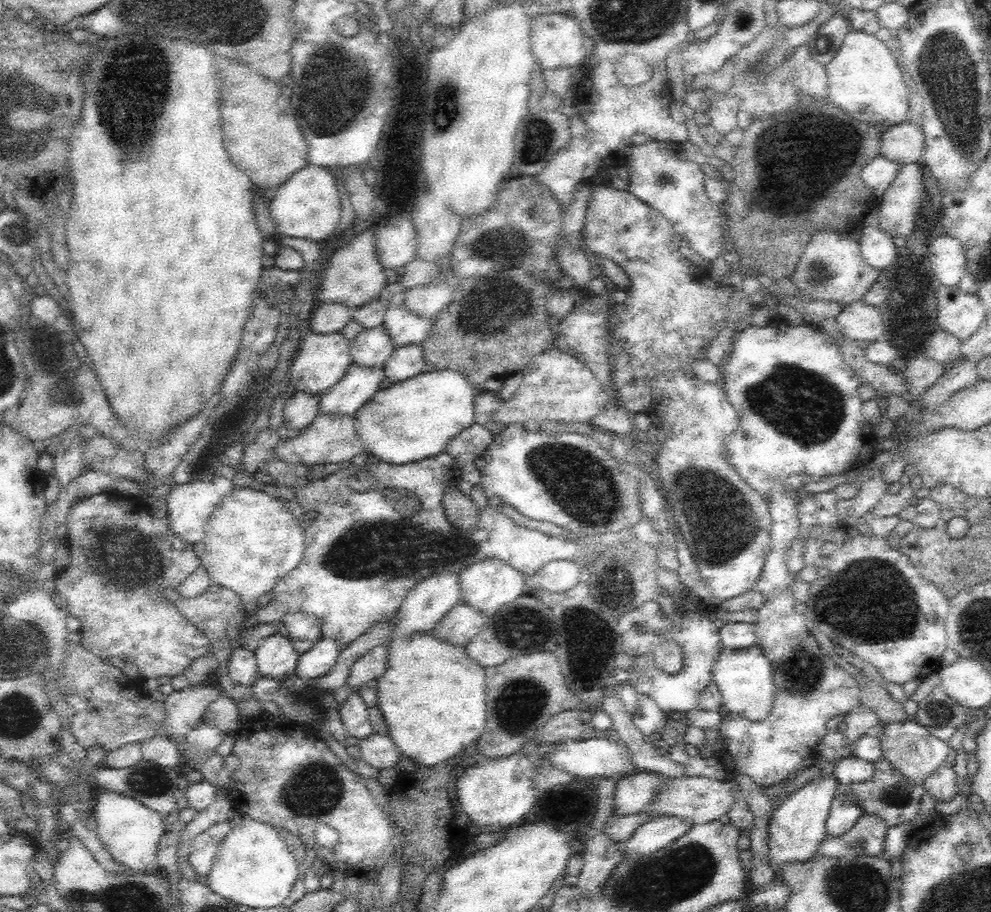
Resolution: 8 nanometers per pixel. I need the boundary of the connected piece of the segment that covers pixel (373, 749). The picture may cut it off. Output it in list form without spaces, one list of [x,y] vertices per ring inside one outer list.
[[[372,734],[359,743],[362,760],[374,768],[390,768],[400,760],[400,749],[389,736]]]

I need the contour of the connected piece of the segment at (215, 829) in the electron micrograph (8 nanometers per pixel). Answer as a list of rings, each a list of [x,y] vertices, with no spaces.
[[[229,821],[217,822],[202,833],[197,834],[183,851],[185,858],[196,871],[199,879],[203,881],[206,879],[215,852],[228,832],[230,832]]]

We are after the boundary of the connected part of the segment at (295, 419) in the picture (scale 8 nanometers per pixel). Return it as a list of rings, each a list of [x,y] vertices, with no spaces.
[[[294,391],[286,397],[283,409],[283,425],[288,429],[302,430],[312,424],[320,413],[320,395]]]

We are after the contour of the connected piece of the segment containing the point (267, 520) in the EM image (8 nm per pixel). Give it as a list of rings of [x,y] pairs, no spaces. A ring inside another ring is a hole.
[[[256,486],[235,488],[220,500],[205,525],[201,565],[208,571],[212,585],[234,592],[250,614],[258,610],[258,598],[304,558],[304,530],[292,516],[292,512],[298,512],[292,508]]]

